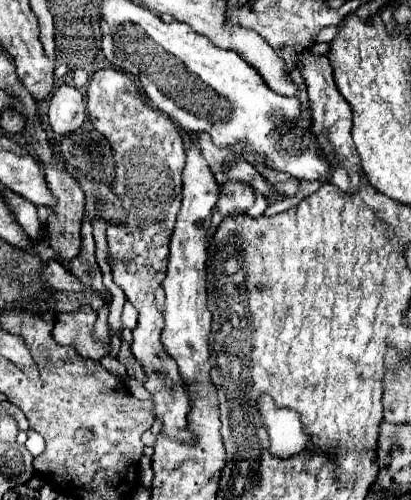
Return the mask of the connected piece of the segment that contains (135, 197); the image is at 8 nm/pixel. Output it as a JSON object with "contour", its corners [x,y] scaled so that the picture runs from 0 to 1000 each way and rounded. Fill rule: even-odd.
{"contour":[[[238,140],[219,156],[209,192],[219,246],[268,282],[277,302],[282,346],[273,382],[297,398],[297,414],[311,426],[311,438],[297,454],[263,450],[263,502],[277,566],[297,574],[307,598],[336,618],[336,646],[321,658],[321,706],[360,754],[350,774],[370,786],[380,834],[394,838],[394,866],[457,886],[467,882],[467,870],[453,862],[453,826],[462,822],[462,802],[428,726],[389,690],[399,634],[375,610],[375,582],[394,570],[404,550],[409,486],[428,426],[438,418],[438,346],[453,318],[448,282],[423,242],[404,226],[370,218],[331,176],[328,158],[302,142]],[[399,750],[418,762],[418,774],[399,770]]]}

